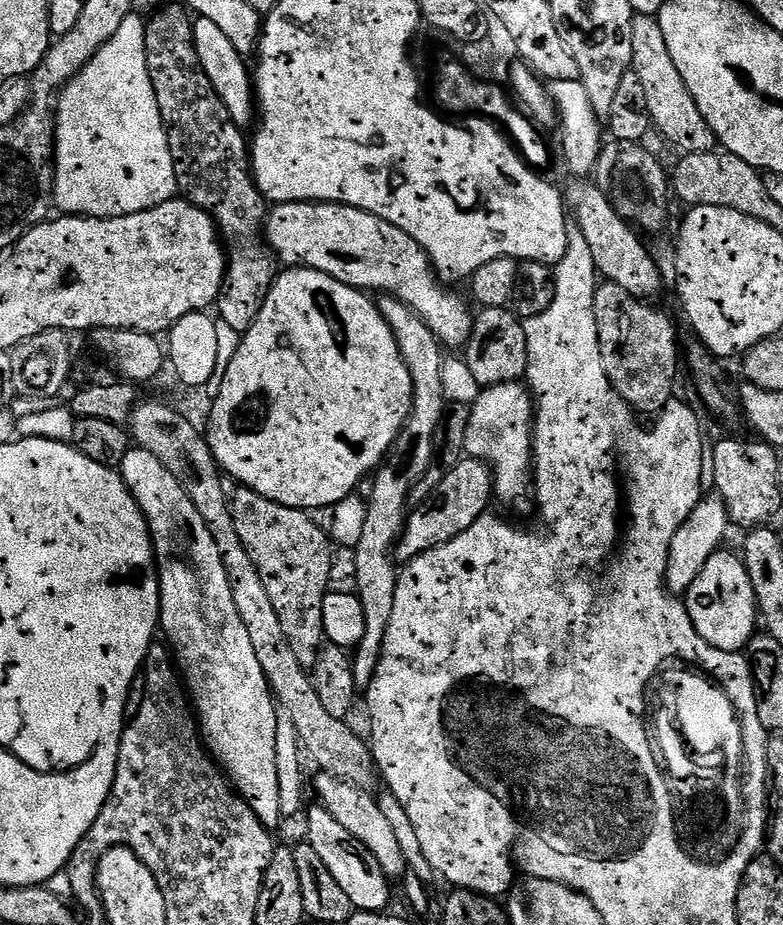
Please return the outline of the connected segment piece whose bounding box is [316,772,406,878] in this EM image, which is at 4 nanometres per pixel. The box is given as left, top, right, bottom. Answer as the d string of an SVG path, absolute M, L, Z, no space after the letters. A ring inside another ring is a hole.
M320 772L317 775L316 792L320 795L319 803L332 815L382 866L382 870L389 878L403 877L406 867L402 852L399 850L398 841L394 836L393 827L389 820L379 810L377 797L371 791L357 788L354 784L347 784L345 780L339 780L337 776L332 776L329 772Z

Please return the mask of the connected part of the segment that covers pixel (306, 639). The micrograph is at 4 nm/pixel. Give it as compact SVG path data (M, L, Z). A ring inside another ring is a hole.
M243 486L235 490L237 492L233 491L230 496L234 530L238 530L238 538L242 538L242 546L246 546L254 566L258 566L258 574L262 574L266 594L270 594L270 602L274 605L274 610L278 610L278 622L282 622L286 642L290 642L294 654L298 654L298 662L302 667L311 670L315 668L317 655L326 643L322 626L322 602L330 591L328 583L332 580L333 541L325 529L323 532L308 517L311 515L305 509L282 506Z

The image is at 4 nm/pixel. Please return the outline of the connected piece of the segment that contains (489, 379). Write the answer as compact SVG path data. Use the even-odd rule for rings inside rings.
M485 307L475 317L472 336L466 345L466 361L481 386L514 384L525 379L528 371L526 330L521 317L511 307Z

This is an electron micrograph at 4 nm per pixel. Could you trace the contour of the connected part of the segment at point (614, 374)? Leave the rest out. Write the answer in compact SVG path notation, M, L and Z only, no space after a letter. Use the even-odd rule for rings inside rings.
M604 282L599 285L596 289L596 297L594 298L594 314L596 315L596 321L598 322L598 330L600 331L600 345L602 346L602 362L606 366L608 371L608 377L610 382L614 386L614 390L621 398L632 407L632 411L637 414L643 414L655 417L657 414L664 411L668 407L668 403L674 398L672 392L676 388L676 375L680 372L680 348L676 345L676 328L672 325L672 320L663 312L660 308L655 308L655 303L649 302L647 299L635 296L634 294L627 292L611 282Z

